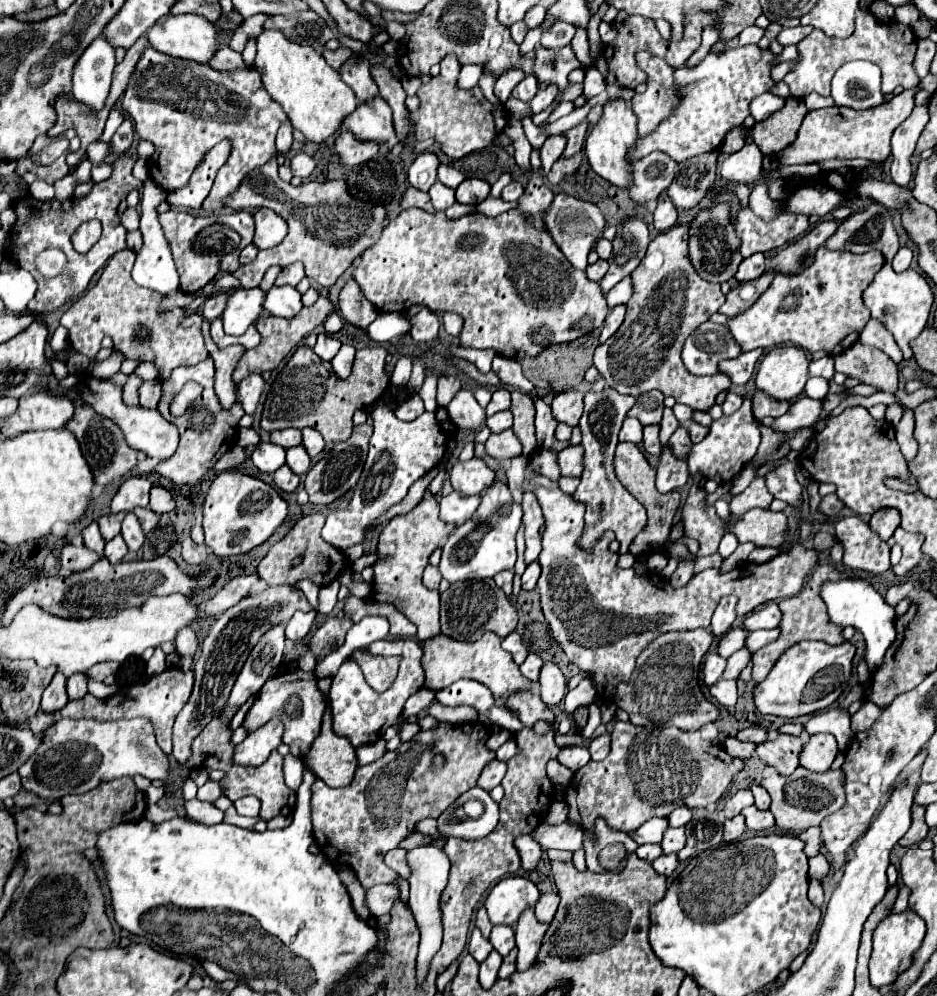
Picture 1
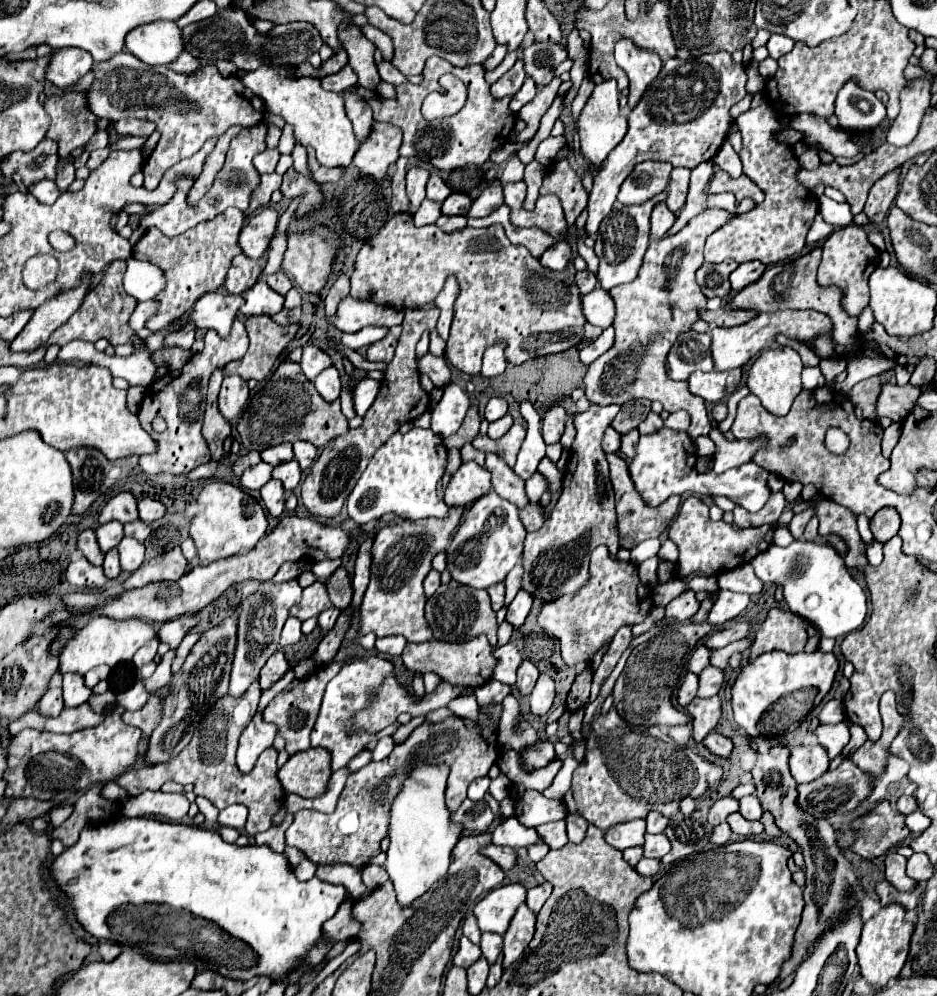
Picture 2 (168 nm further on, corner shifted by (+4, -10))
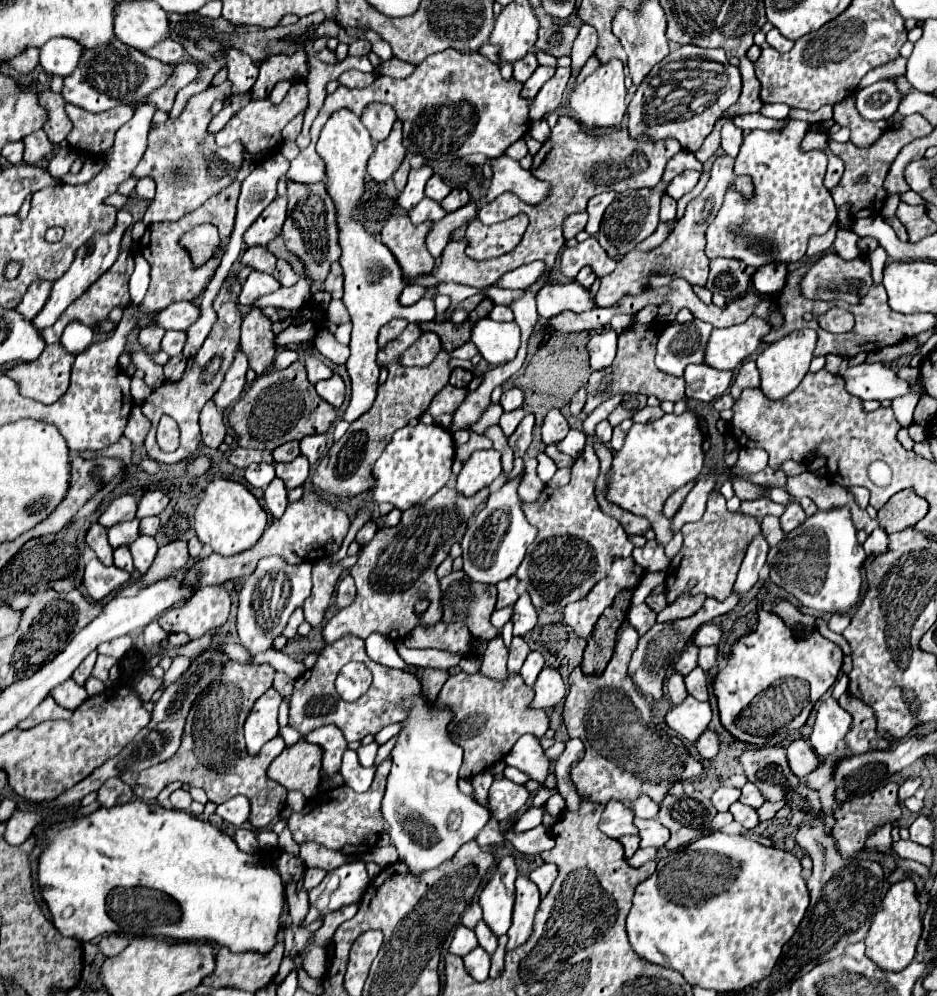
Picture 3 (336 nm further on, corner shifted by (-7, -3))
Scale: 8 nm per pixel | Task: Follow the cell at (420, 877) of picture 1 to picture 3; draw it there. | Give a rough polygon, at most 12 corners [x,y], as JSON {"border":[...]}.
{"border":[[419,698],[391,752],[383,818],[415,876],[489,824],[457,782],[451,712]]}

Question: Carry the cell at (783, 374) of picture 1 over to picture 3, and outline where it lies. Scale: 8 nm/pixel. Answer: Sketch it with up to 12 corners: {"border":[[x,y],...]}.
{"border":[[799,330],[757,356],[761,390],[787,398],[809,372],[817,334]]}

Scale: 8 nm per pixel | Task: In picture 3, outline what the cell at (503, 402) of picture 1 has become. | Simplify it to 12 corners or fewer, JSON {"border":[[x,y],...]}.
{"border":[[511,388],[501,394],[501,406],[511,412],[523,404],[523,392]]}

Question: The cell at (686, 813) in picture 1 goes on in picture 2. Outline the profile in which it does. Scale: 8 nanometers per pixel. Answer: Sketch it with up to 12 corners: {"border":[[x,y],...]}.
{"border":[[658,811],[648,813],[646,833],[662,833],[668,819]]}

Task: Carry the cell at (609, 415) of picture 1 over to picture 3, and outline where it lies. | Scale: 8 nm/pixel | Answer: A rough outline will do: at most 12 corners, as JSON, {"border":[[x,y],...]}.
{"border":[[595,428],[571,482],[525,504],[539,530],[515,576],[537,610],[583,598],[633,552],[595,498]]}

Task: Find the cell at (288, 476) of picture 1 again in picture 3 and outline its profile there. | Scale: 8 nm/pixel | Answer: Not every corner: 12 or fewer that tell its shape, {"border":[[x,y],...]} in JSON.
{"border":[[275,478],[265,488],[267,510],[279,518],[287,508],[283,480]]}

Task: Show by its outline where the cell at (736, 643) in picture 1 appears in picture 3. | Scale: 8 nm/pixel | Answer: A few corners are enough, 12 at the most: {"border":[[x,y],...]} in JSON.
{"border":[[687,646],[675,662],[675,670],[689,674],[699,666],[699,646]]}

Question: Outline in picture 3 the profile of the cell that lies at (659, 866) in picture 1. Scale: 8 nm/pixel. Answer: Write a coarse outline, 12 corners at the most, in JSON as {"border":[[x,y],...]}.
{"border":[[639,848],[629,858],[631,866],[639,868],[655,860],[657,848]]}

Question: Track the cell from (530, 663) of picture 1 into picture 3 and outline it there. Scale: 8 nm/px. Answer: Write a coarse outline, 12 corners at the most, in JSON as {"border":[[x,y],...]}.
{"border":[[531,652],[521,668],[521,678],[533,688],[545,660]]}

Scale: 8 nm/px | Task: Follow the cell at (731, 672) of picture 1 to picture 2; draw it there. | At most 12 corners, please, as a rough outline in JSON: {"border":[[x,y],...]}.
{"border":[[708,667],[698,675],[696,697],[714,697],[724,683],[724,673]]}

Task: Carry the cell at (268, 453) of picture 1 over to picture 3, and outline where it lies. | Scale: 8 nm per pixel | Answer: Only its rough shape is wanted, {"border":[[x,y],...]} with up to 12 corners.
{"border":[[259,462],[245,470],[245,480],[265,488],[275,478],[275,464]]}

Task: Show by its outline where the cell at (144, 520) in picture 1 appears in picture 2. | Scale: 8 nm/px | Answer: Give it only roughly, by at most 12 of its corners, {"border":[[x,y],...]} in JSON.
{"border":[[144,521],[124,525],[126,535],[144,541],[150,535],[150,525]]}

